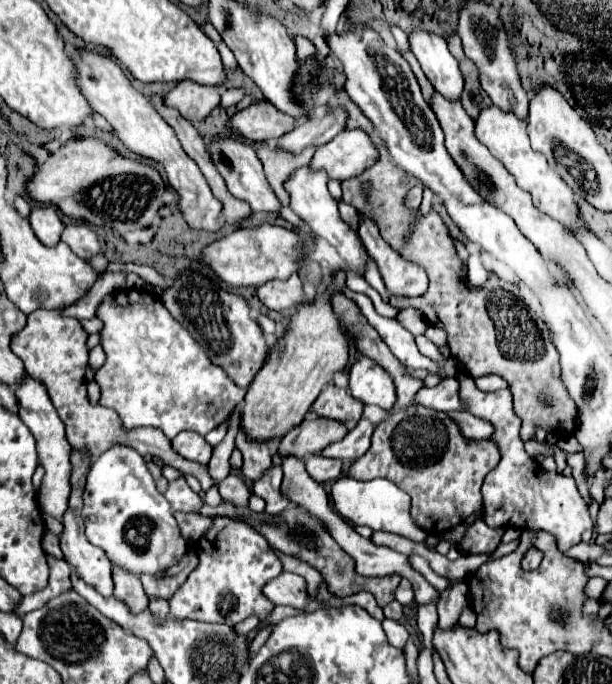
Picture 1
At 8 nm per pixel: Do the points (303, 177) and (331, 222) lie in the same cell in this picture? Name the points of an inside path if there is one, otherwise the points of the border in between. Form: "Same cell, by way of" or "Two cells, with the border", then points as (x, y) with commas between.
Same cell, by way of (311, 201)

